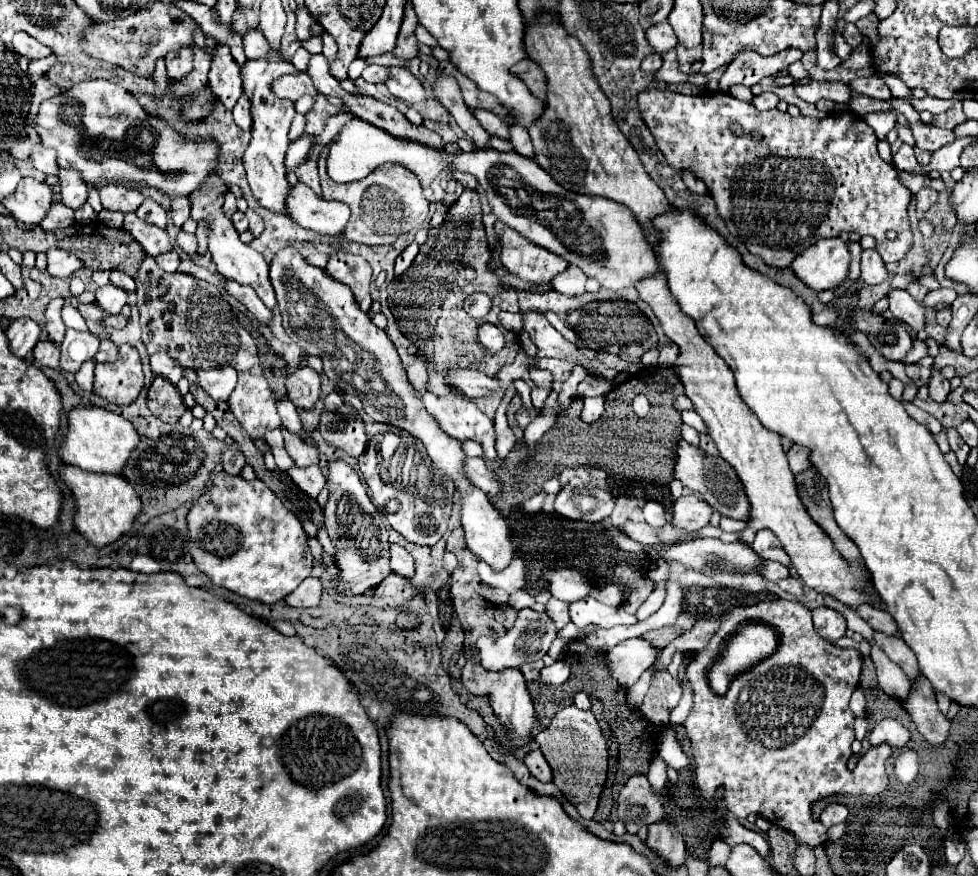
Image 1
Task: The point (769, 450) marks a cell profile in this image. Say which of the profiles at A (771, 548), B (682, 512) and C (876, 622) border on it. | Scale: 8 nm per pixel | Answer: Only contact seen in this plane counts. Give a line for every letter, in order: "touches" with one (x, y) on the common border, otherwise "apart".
A: touches (779, 541)
B: apart
C: touches (862, 604)

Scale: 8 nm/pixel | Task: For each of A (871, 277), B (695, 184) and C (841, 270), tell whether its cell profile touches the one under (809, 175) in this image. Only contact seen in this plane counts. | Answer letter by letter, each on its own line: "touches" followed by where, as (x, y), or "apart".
A: touches (880, 256)
B: touches (697, 178)
C: touches (818, 240)

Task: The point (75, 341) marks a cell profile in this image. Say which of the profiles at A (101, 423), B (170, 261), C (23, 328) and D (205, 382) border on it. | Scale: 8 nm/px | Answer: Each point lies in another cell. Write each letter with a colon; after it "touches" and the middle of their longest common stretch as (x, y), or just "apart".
A: apart
B: apart
C: apart
D: apart

